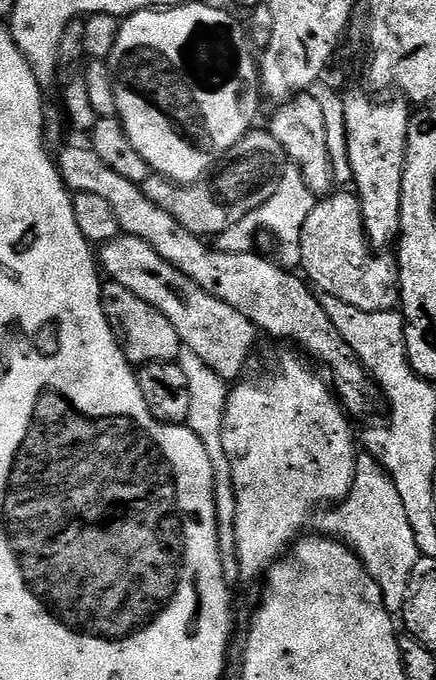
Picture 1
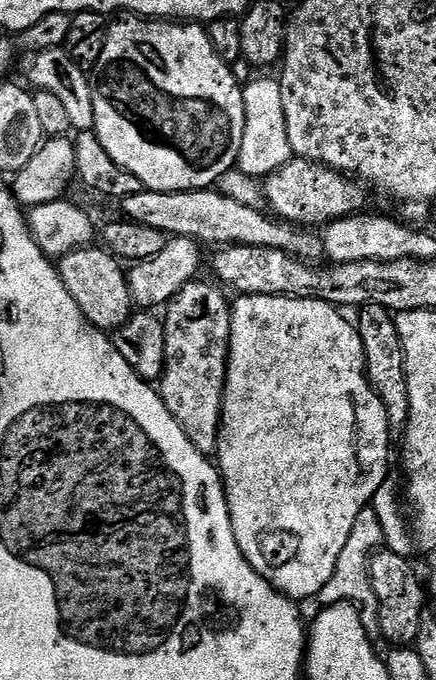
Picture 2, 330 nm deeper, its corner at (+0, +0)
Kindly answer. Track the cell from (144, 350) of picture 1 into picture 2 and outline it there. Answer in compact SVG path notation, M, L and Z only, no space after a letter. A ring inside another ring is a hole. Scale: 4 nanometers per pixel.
M100 246L79 248L61 257L58 267L66 290L70 290L70 298L78 302L82 314L95 328L114 334L133 316L132 291L128 285L125 265L111 252Z

